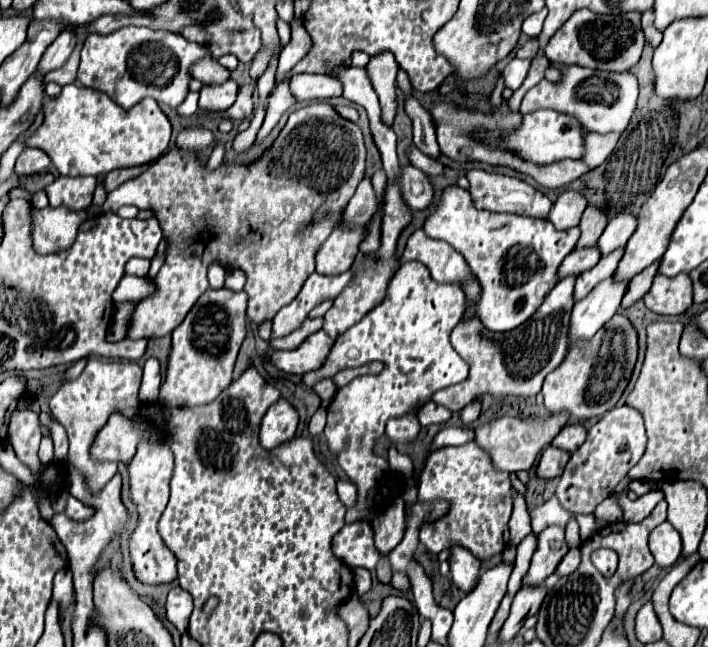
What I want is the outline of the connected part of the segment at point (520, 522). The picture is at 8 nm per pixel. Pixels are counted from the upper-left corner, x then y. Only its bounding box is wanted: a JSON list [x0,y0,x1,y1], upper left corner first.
[509,489,531,545]

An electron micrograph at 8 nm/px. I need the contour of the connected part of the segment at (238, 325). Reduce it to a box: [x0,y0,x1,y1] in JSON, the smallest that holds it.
[159,289,247,407]

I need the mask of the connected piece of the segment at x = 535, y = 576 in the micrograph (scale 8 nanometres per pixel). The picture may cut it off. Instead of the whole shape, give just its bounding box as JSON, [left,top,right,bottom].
[523,527,567,587]

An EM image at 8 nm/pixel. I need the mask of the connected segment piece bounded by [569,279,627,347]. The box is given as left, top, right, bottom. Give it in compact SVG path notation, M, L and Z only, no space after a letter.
M605 279L583 301L575 303L569 319L569 347L575 347L577 341L591 339L617 313L625 289L627 283Z

